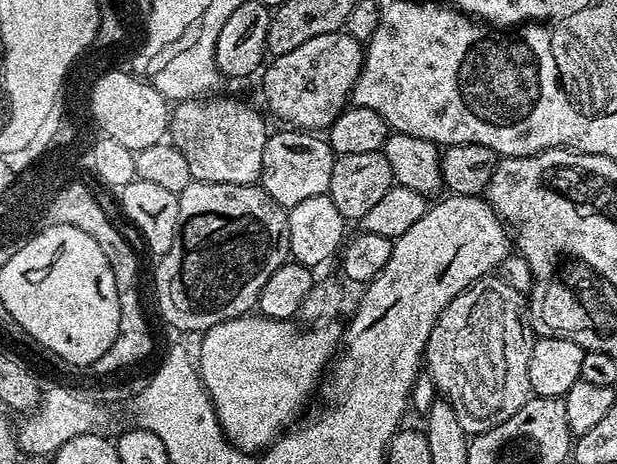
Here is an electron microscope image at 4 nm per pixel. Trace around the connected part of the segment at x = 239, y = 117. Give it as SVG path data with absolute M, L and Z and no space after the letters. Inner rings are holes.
M197 97L179 100L170 111L170 142L186 157L193 180L218 185L256 183L262 173L262 149L270 128L240 99Z

